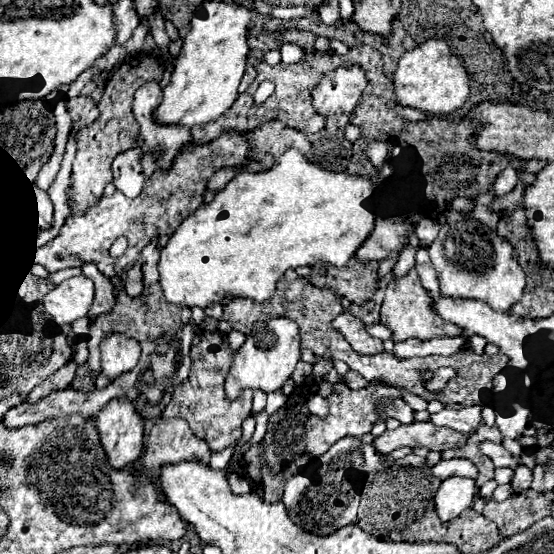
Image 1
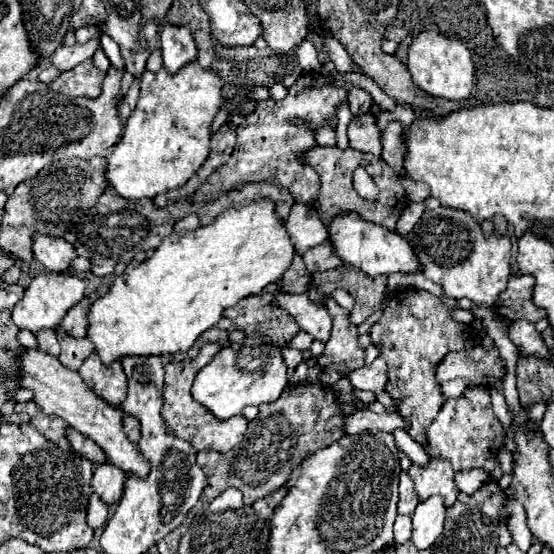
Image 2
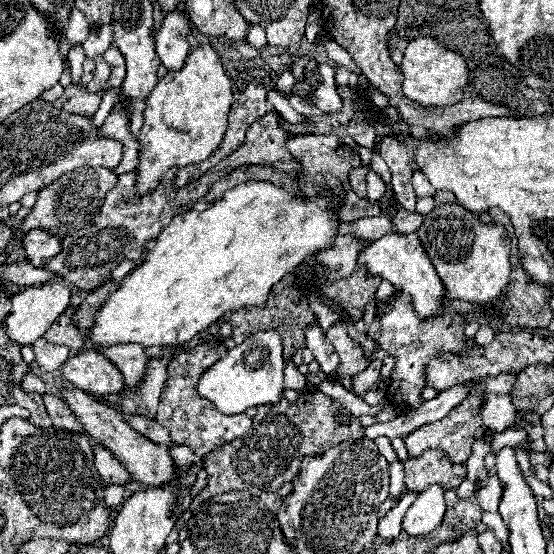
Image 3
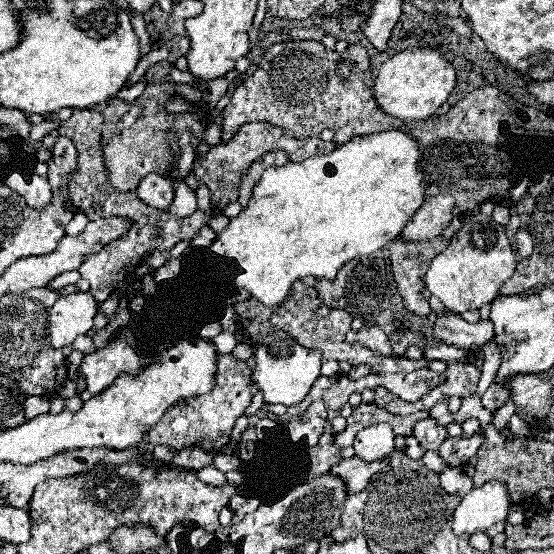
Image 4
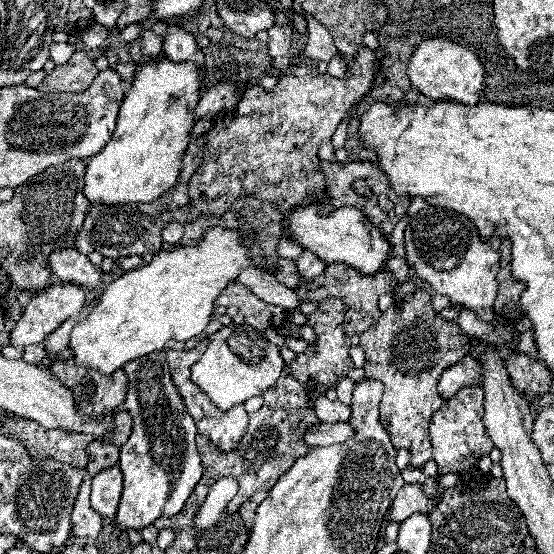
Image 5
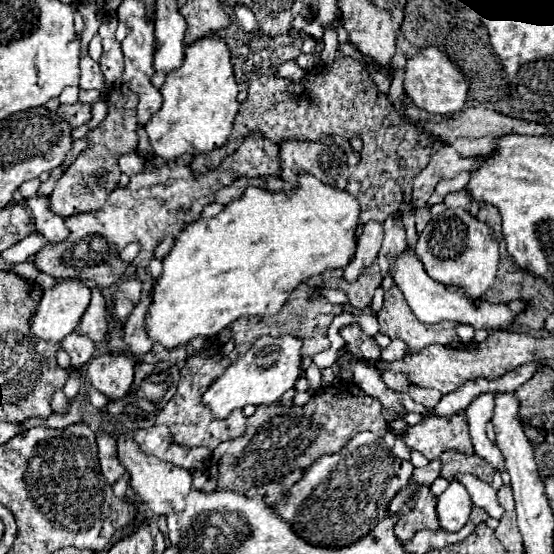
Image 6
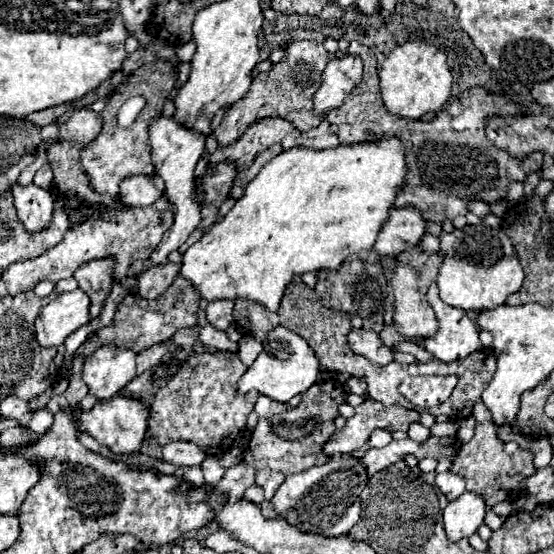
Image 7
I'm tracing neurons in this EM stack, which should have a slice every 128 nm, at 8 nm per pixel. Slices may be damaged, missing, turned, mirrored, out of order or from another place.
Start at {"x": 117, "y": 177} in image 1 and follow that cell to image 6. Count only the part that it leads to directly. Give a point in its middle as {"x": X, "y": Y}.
{"x": 131, "y": 164}

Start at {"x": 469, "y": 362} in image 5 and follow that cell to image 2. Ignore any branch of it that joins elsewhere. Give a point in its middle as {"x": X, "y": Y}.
{"x": 479, "y": 367}

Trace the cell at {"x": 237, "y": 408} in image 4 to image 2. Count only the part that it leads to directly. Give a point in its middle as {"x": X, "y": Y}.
{"x": 186, "y": 419}

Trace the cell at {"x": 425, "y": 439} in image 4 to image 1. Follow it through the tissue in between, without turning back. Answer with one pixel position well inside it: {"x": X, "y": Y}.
{"x": 392, "y": 408}

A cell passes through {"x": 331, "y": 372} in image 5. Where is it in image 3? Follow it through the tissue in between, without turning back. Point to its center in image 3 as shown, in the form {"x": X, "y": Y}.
{"x": 353, "y": 362}

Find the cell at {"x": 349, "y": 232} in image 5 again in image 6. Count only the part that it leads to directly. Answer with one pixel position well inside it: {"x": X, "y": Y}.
{"x": 428, "y": 301}

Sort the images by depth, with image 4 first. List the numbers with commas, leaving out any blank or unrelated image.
4, 7, 1, 6, 3, 2, 5

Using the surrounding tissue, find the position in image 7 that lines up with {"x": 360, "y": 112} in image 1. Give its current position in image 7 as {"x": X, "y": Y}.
{"x": 354, "y": 108}

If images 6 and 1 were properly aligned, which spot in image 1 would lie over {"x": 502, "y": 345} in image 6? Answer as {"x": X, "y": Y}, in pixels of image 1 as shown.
{"x": 516, "y": 358}

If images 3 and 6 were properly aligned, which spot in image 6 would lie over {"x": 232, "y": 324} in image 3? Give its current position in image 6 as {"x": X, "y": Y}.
{"x": 237, "y": 332}

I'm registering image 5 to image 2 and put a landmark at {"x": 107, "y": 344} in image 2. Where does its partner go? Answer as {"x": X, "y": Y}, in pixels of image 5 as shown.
{"x": 109, "y": 349}

